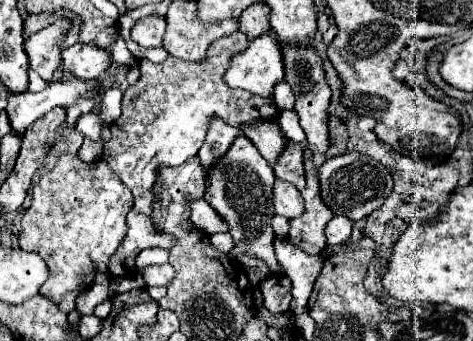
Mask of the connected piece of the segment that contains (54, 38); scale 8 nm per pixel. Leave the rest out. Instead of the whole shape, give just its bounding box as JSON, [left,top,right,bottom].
[24,19,70,81]

